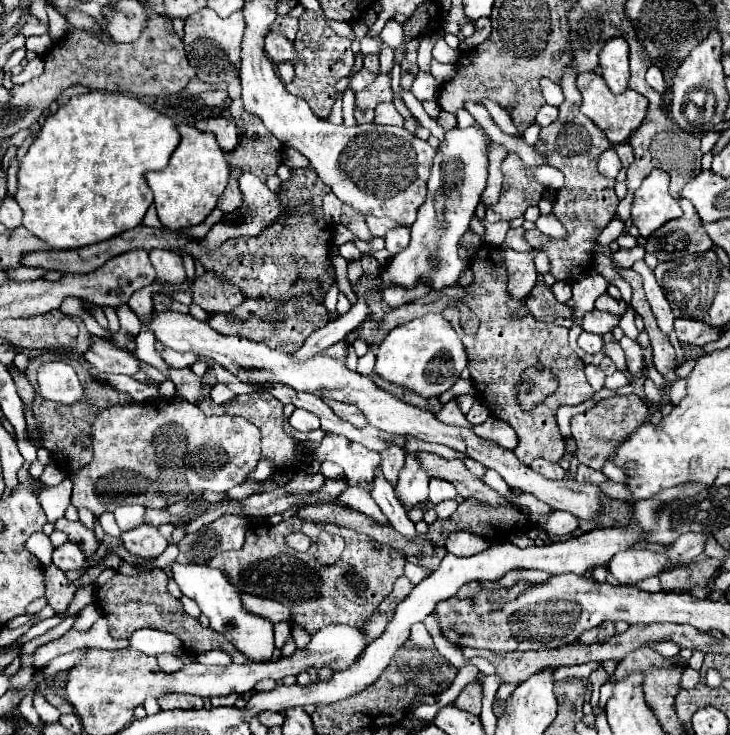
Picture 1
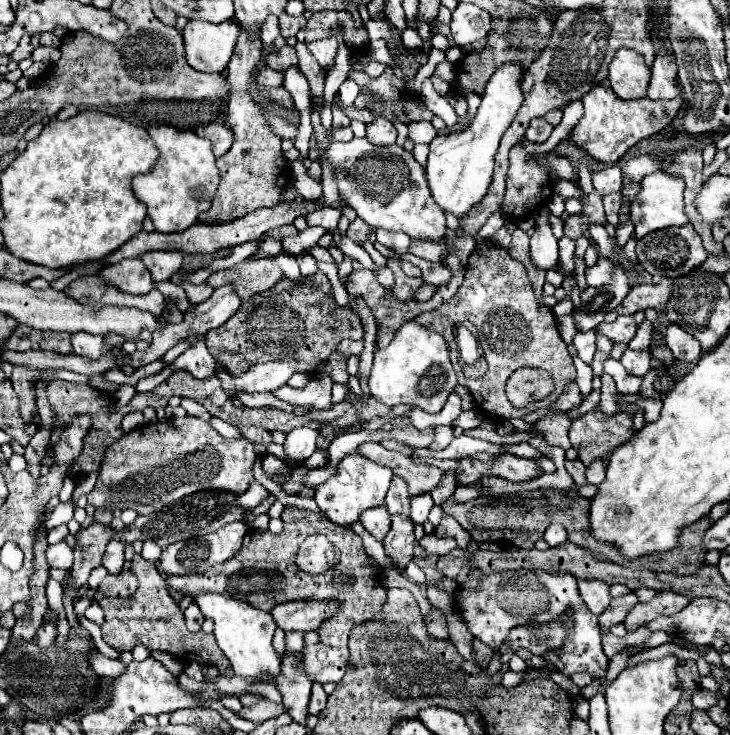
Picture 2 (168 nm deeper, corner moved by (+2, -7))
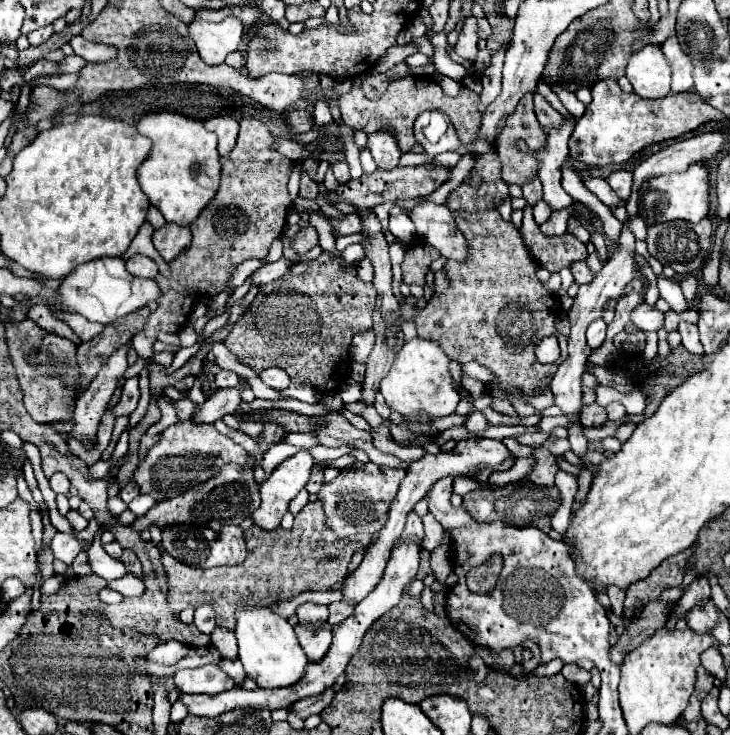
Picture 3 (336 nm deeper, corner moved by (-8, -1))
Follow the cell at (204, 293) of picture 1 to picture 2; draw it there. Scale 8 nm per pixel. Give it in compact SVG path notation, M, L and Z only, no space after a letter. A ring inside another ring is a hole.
M260 259L244 265L244 269L228 269L214 273L206 283L214 289L222 285L234 285L242 299L250 299L250 295L274 287L274 283L282 277L284 273L276 263L272 263L270 259Z

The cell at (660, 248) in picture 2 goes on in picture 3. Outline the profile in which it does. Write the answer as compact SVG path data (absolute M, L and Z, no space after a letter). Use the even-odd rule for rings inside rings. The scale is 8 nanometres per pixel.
M702 219L700 223L690 223L690 221L670 221L670 223L660 223L648 227L648 253L656 257L662 265L672 267L678 275L690 275L698 271L712 249L712 223L710 219Z

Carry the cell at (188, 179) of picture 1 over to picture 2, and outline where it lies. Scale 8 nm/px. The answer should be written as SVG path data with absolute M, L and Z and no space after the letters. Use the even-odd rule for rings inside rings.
M154 125L148 133L160 155L150 173L132 179L132 191L136 199L144 201L156 231L180 233L198 221L198 215L210 207L210 199L218 189L220 173L216 157L212 155L212 143L190 129L176 129L170 125Z

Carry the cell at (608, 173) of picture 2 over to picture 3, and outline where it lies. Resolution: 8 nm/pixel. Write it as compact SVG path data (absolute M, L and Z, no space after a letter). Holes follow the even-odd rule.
M618 169L618 171L612 171L608 177L606 177L606 183L616 191L616 195L626 201L628 195L630 195L630 189L632 189L632 173L626 171L626 169Z

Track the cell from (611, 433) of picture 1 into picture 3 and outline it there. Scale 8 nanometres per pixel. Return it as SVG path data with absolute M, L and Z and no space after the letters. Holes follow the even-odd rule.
M590 405L580 411L580 423L584 427L602 427L606 423L606 419L608 419L606 409L602 409L598 405Z

